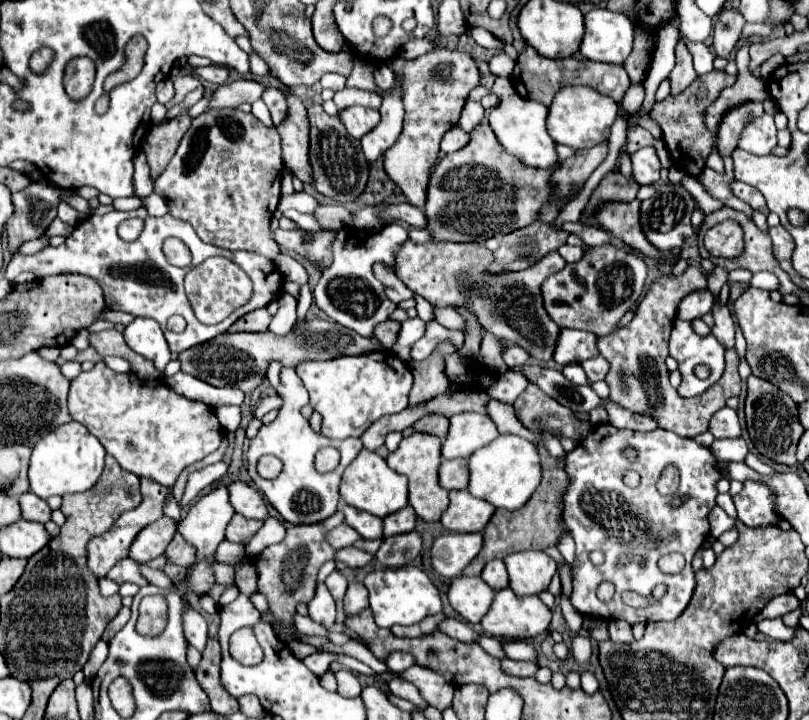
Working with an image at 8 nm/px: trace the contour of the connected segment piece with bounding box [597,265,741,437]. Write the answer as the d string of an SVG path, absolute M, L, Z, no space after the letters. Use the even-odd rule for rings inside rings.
M689 265L683 275L673 275L673 273L663 273L657 281L649 285L649 291L645 297L639 301L635 315L629 325L623 329L617 329L611 335L599 337L597 339L597 349L599 353L611 363L611 369L607 373L607 385L611 387L611 399L629 411L641 413L641 415L651 415L659 427L673 431L681 437L695 437L703 431L707 431L709 419L715 411L725 407L725 401L733 395L739 395L741 391L741 379L737 373L737 353L735 349L725 351L725 373L723 377L709 387L705 393L699 397L683 399L677 389L671 387L669 383L669 371L665 367L665 359L669 355L667 345L669 345L669 333L671 325L675 321L677 305L679 301L693 289L703 289L707 287L705 273L699 267Z

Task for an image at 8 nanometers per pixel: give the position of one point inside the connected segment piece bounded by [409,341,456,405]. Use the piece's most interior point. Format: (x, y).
(429, 379)

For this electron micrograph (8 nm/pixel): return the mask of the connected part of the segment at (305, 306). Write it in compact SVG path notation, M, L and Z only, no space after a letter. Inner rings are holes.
M303 285L303 287L299 289L299 299L297 299L297 323L299 323L299 321L305 321L311 303L313 303L311 289L309 285Z

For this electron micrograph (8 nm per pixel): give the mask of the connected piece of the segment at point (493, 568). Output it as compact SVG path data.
M499 559L489 561L489 563L485 565L485 569L483 569L481 577L483 577L483 581L485 581L491 589L495 589L495 591L505 589L505 587L507 587L507 583L509 583L509 581L507 581L505 565L503 565L503 561L499 561Z

